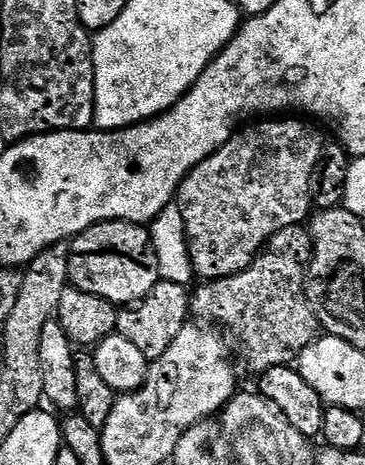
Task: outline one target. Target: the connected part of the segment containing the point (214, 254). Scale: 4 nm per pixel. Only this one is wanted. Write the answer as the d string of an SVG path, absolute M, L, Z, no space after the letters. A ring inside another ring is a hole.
M261 119L258 125L246 124L238 128L226 145L219 147L219 151L185 176L178 189L175 204L183 215L189 258L198 278L218 281L242 273L276 233L287 227L305 225L310 220L314 208L311 179L315 167L321 162L326 142L321 141L322 130L308 120L281 120L285 119Z

